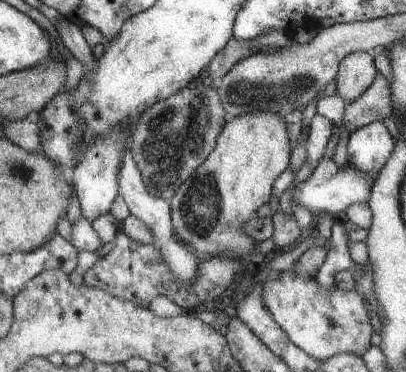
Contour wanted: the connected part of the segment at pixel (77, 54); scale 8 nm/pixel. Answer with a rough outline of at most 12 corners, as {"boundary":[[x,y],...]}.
{"boundary":[[63,18],[56,22],[64,48],[81,62],[82,77],[96,71],[91,47],[80,28]]}

